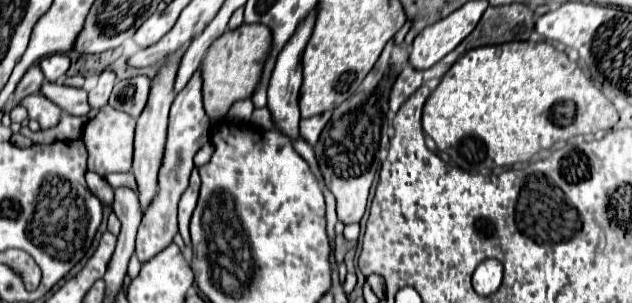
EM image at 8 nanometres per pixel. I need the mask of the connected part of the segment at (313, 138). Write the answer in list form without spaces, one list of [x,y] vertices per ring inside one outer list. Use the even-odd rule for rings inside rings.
[[[321,113],[317,117],[309,117],[309,119],[301,119],[301,137],[309,143],[309,145],[315,145],[323,127],[327,125],[331,113]]]

